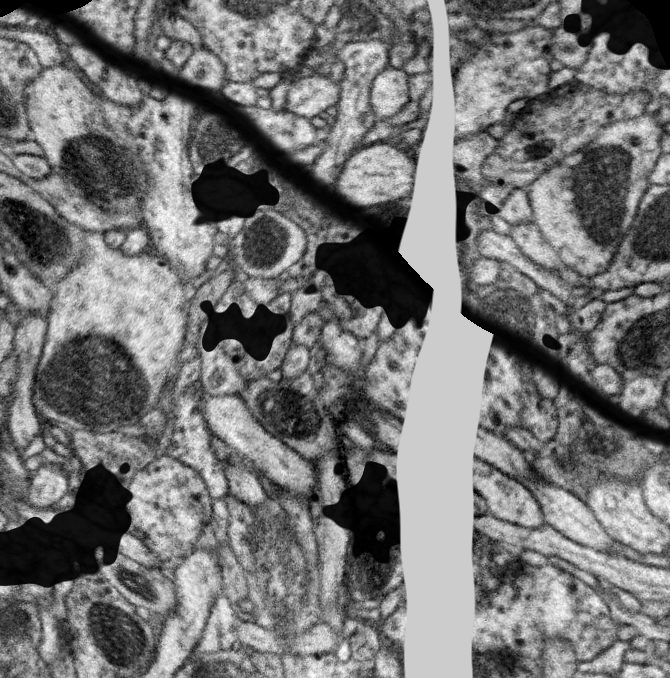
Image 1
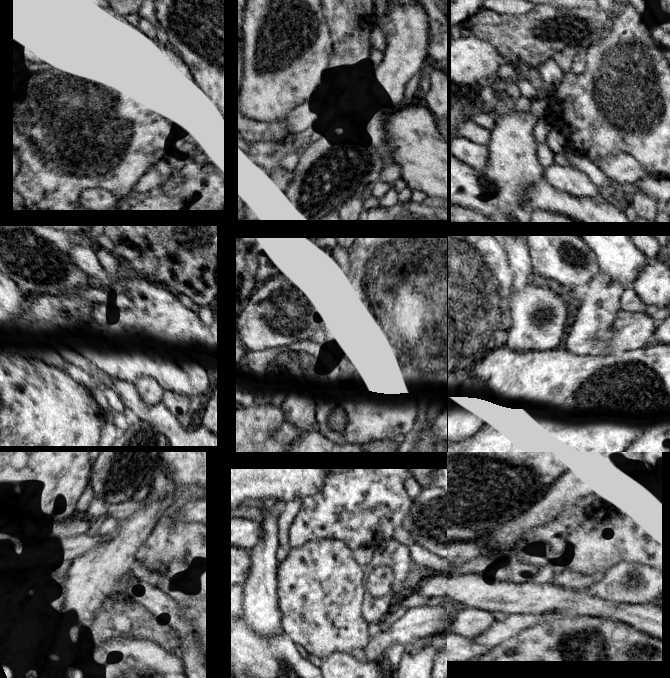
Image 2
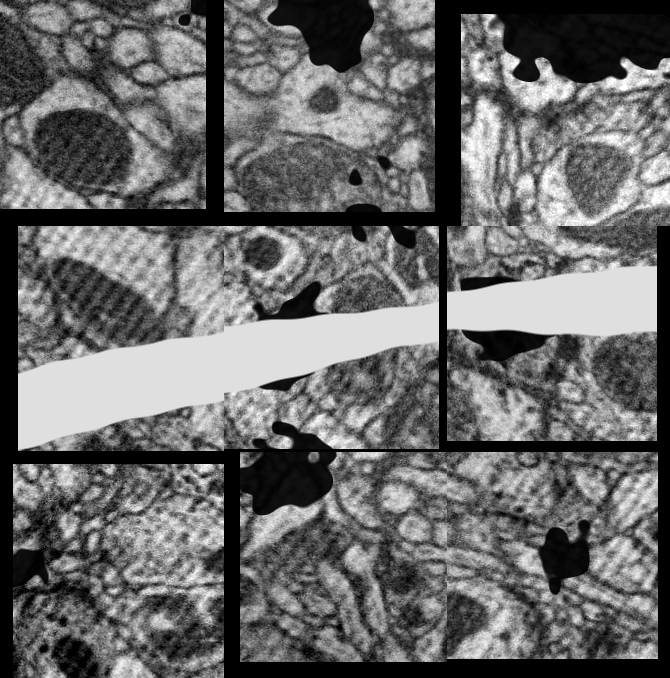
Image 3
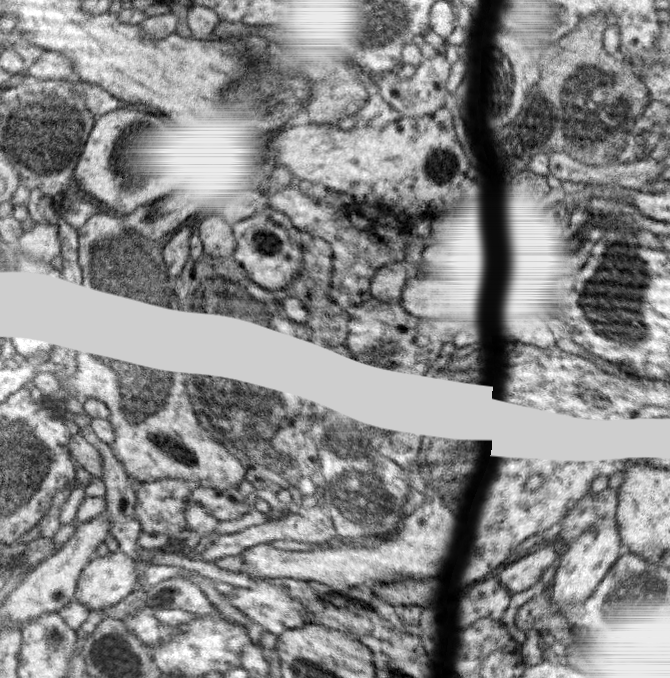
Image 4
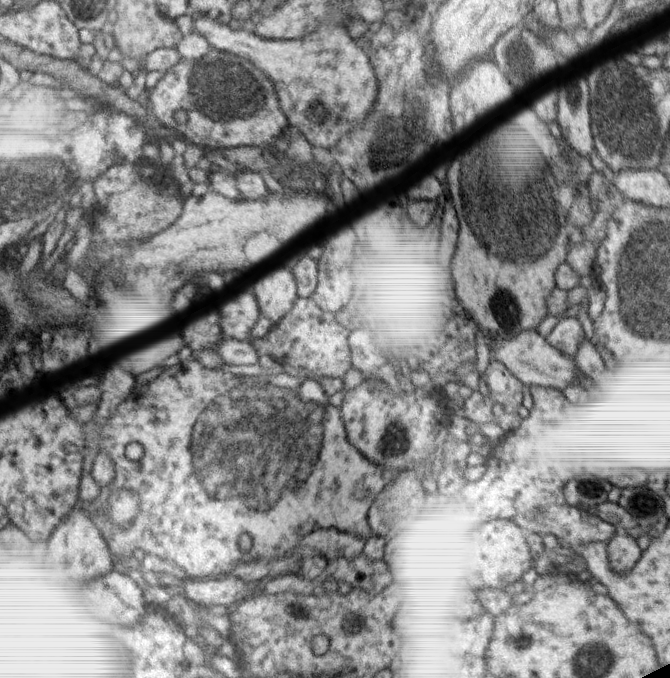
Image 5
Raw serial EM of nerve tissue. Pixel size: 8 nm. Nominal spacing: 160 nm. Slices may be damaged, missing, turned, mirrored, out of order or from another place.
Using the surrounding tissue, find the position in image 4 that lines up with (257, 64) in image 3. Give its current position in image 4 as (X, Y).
(89, 407)

